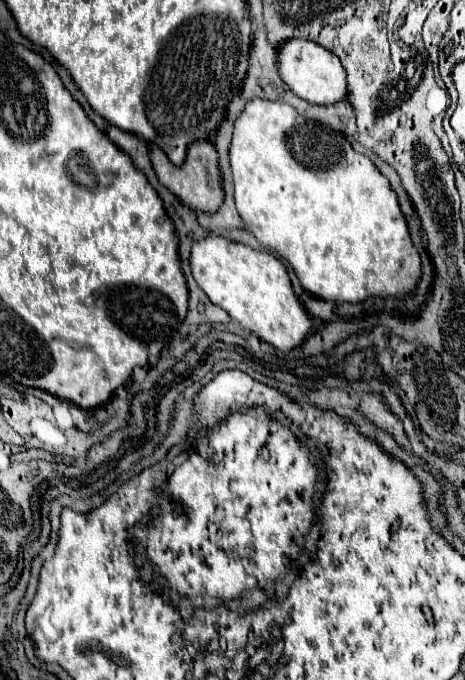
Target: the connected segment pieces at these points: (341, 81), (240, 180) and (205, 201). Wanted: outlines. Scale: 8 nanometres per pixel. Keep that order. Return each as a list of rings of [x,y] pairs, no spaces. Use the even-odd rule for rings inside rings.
[[[289,39],[279,47],[279,75],[287,87],[301,99],[315,105],[333,105],[347,95],[345,71],[341,61],[321,45],[305,39]]]
[[[251,99],[239,113],[229,145],[233,199],[245,227],[295,271],[303,289],[327,299],[359,303],[367,297],[403,297],[413,291],[421,261],[411,243],[405,217],[389,181],[373,163],[353,151],[343,133],[299,115],[283,101]]]
[[[195,141],[195,143],[191,143],[191,147],[187,147],[187,157],[185,157],[185,163],[181,167],[175,167],[157,145],[151,145],[149,159],[151,159],[153,169],[157,173],[157,179],[169,191],[173,191],[185,205],[189,205],[193,211],[215,213],[217,207],[223,203],[223,189],[221,189],[221,179],[219,179],[217,151],[211,145],[211,141]]]

